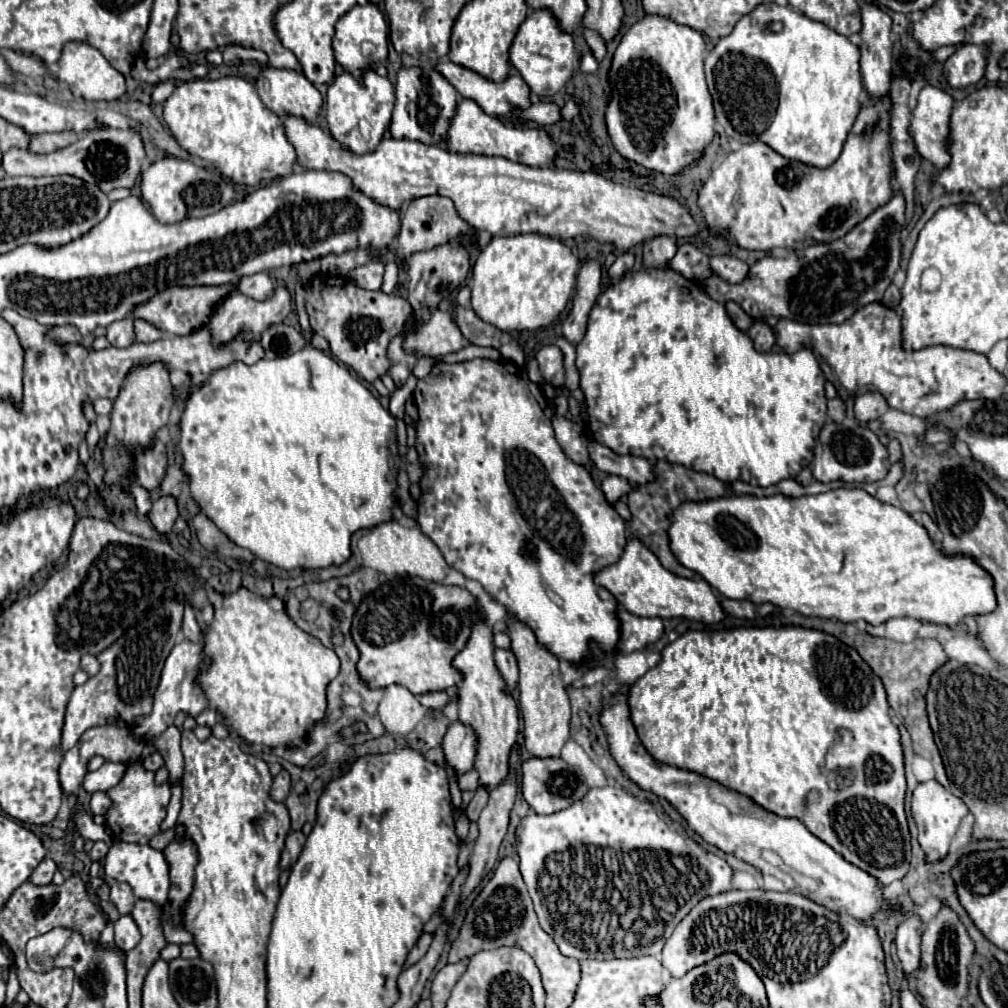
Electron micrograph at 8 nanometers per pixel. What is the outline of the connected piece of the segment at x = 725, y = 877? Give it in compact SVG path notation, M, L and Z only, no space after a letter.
M617 786L591 788L567 810L523 818L517 828L517 852L541 928L553 938L563 956L575 960L661 954L665 940L699 900L731 890L733 870L723 858L709 854L689 838L685 828L673 822L659 804L639 802Z

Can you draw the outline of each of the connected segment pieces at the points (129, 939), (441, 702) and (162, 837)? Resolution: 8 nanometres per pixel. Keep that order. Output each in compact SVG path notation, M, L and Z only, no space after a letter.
M121 916L115 922L115 944L123 952L129 952L139 944L139 928L135 926L131 916Z
M427 692L427 694L419 694L417 696L419 698L419 702L423 702L423 706L427 708L427 710L431 710L431 712L435 712L435 710L443 710L449 702L455 702L457 700L457 696L455 694L447 694L447 692Z
M165 830L165 832L159 832L155 838L151 838L149 845L157 850L163 850L171 842L175 842L175 830Z

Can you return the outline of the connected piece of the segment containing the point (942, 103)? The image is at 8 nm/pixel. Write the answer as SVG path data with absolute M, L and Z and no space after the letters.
M925 86L919 92L917 106L911 114L911 138L919 154L935 164L937 170L945 168L951 160L945 148L949 136L949 114L953 98L935 86Z

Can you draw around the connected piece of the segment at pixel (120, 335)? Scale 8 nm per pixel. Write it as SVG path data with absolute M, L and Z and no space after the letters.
M123 318L123 320L117 320L111 326L107 326L107 340L111 342L111 346L117 346L117 348L131 346L135 342L133 318Z

